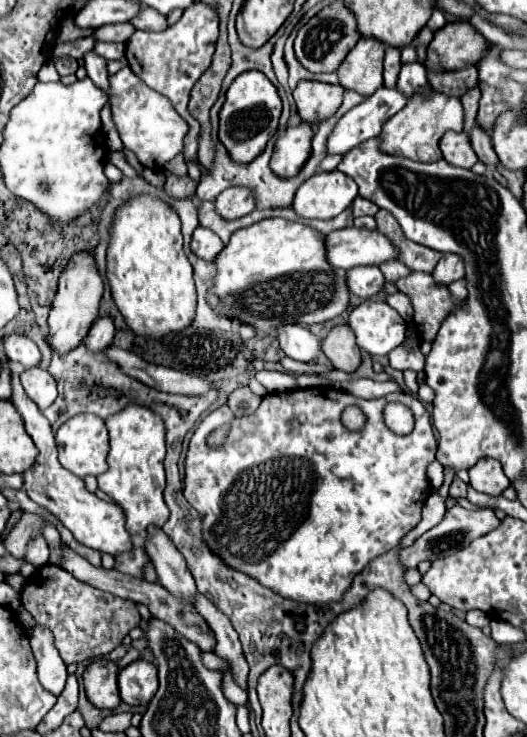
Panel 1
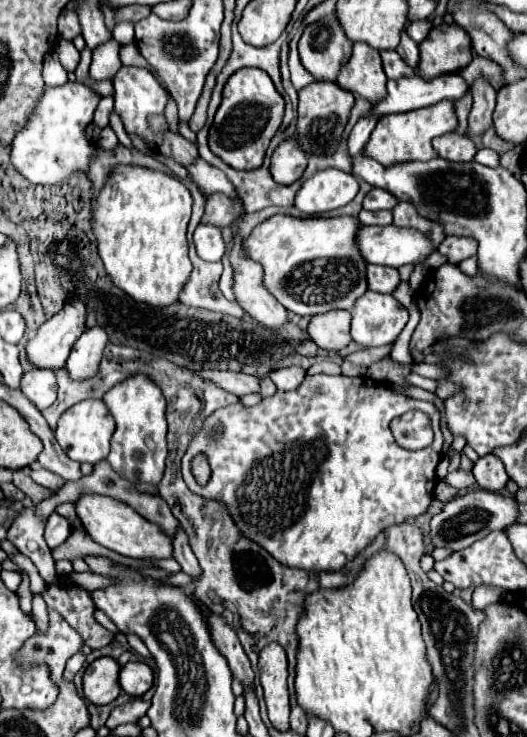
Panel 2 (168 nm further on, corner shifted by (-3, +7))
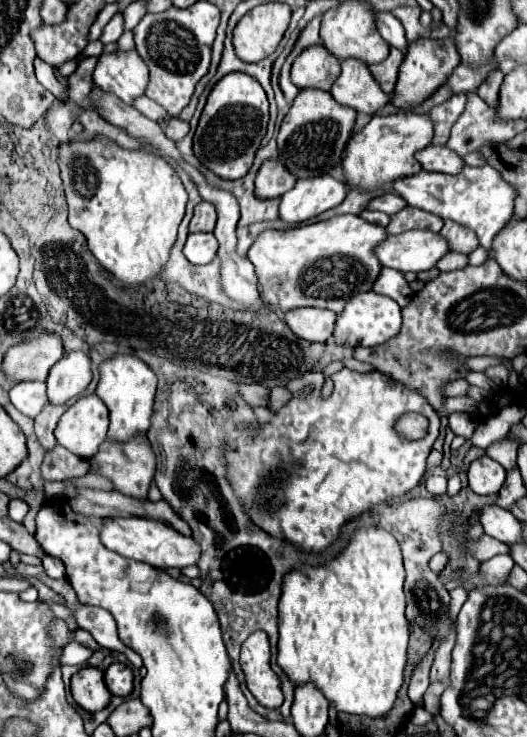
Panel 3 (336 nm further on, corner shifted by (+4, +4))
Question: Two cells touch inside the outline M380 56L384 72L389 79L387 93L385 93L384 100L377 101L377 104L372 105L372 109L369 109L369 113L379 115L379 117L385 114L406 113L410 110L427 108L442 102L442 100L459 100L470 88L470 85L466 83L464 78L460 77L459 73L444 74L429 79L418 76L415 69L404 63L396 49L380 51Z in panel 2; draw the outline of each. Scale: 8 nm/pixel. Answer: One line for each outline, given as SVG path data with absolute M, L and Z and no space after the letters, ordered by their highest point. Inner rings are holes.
M384 50L380 51L382 65L386 77L394 80L401 77L412 77L417 75L415 69L409 67L408 64L404 63L400 54L395 50Z
M459 73L444 74L425 79L418 75L401 77L387 81L387 93L384 100L372 105L369 113L379 115L406 113L410 110L427 108L442 100L459 100L470 85Z

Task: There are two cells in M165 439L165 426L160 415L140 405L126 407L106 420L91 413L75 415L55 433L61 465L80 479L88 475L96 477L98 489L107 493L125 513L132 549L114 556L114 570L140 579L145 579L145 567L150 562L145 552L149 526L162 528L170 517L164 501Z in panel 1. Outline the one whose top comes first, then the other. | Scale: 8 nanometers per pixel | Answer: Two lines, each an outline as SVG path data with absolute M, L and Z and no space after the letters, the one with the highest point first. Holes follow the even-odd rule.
M140 405L126 407L105 420L110 438L107 471L96 477L98 489L107 493L125 513L126 528L132 549L114 556L114 570L125 575L145 579L145 567L150 562L145 552L149 526L162 528L169 520L170 511L164 501L165 484L165 426L160 415Z
M83 413L68 419L55 433L55 440L59 462L65 469L77 475L78 478L84 479L88 475L100 477L107 471L109 467L107 456L110 448L110 438L105 420L100 419L98 415Z

